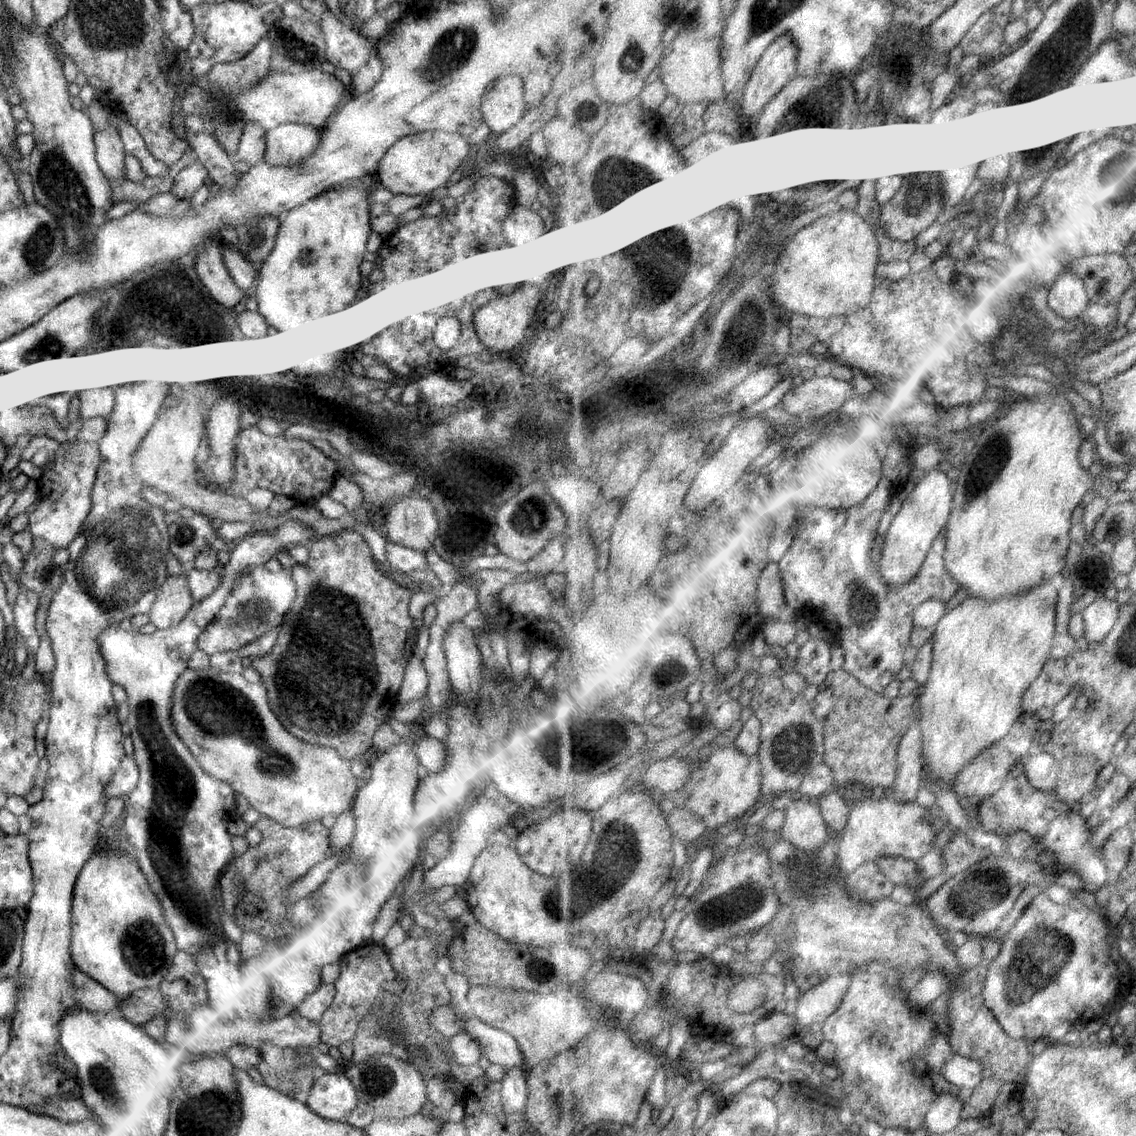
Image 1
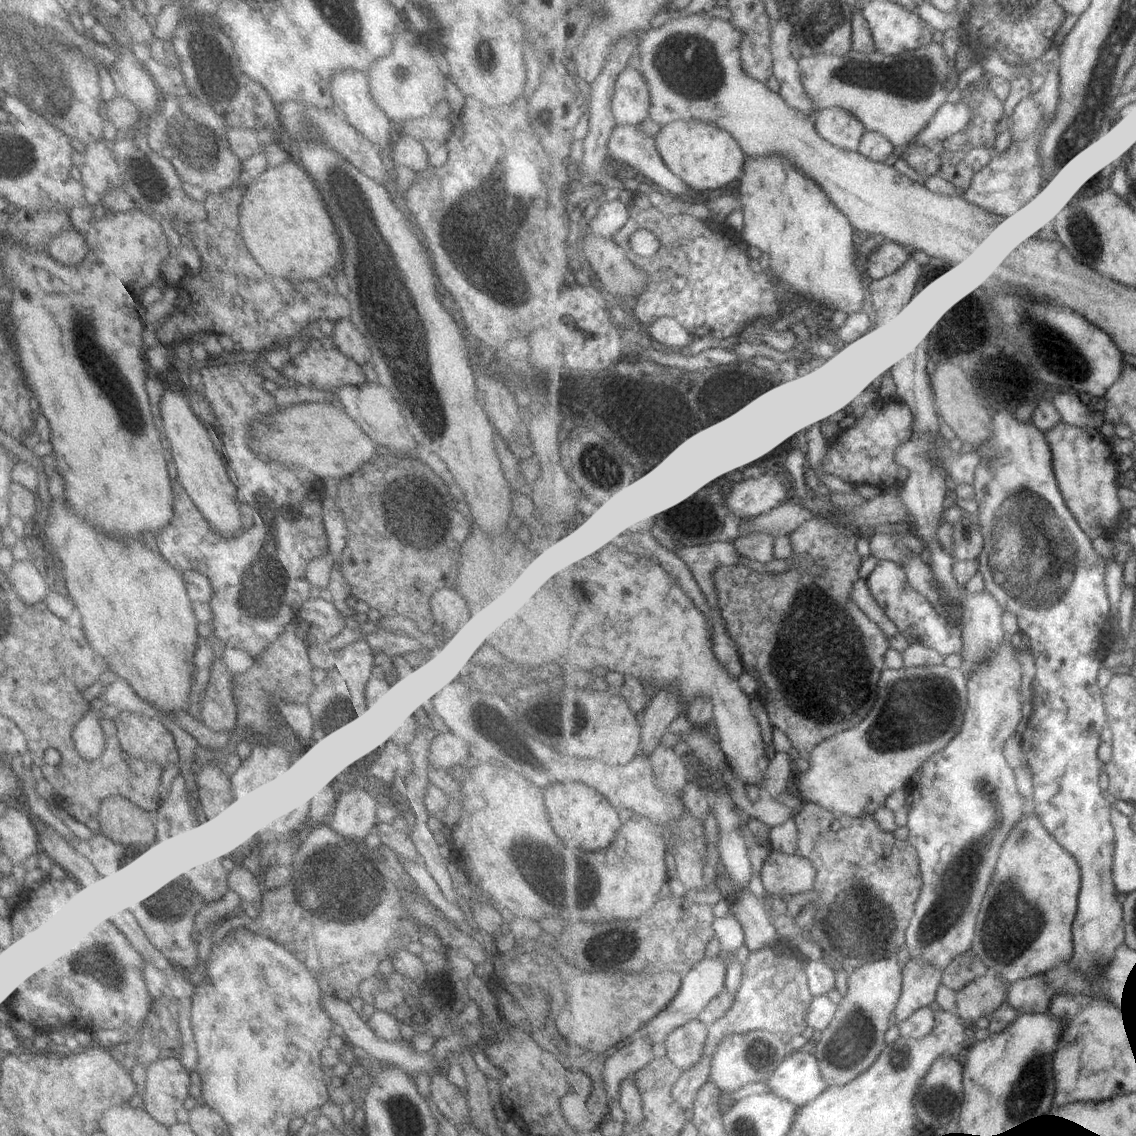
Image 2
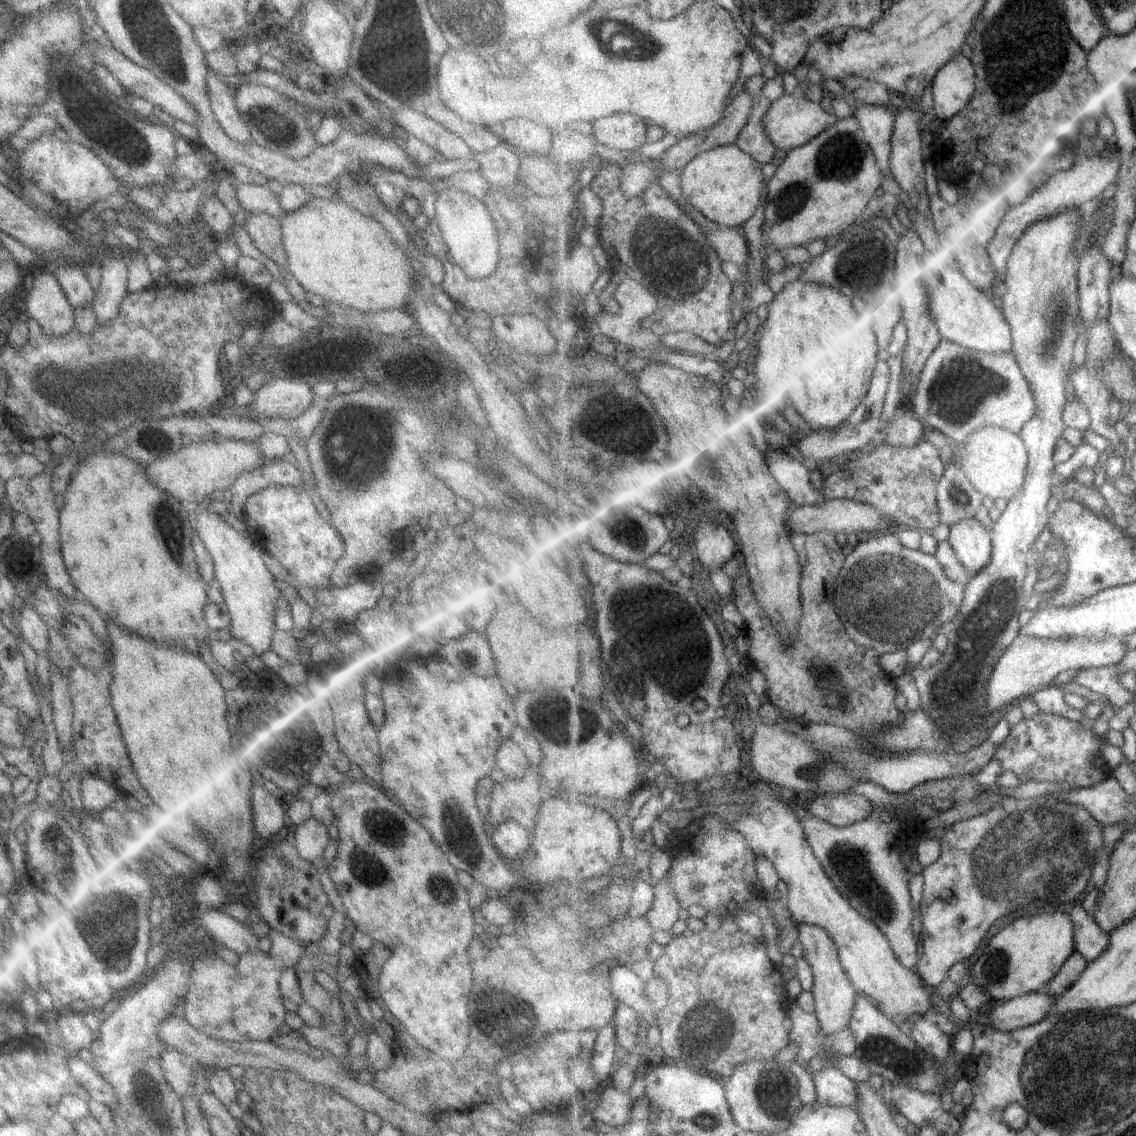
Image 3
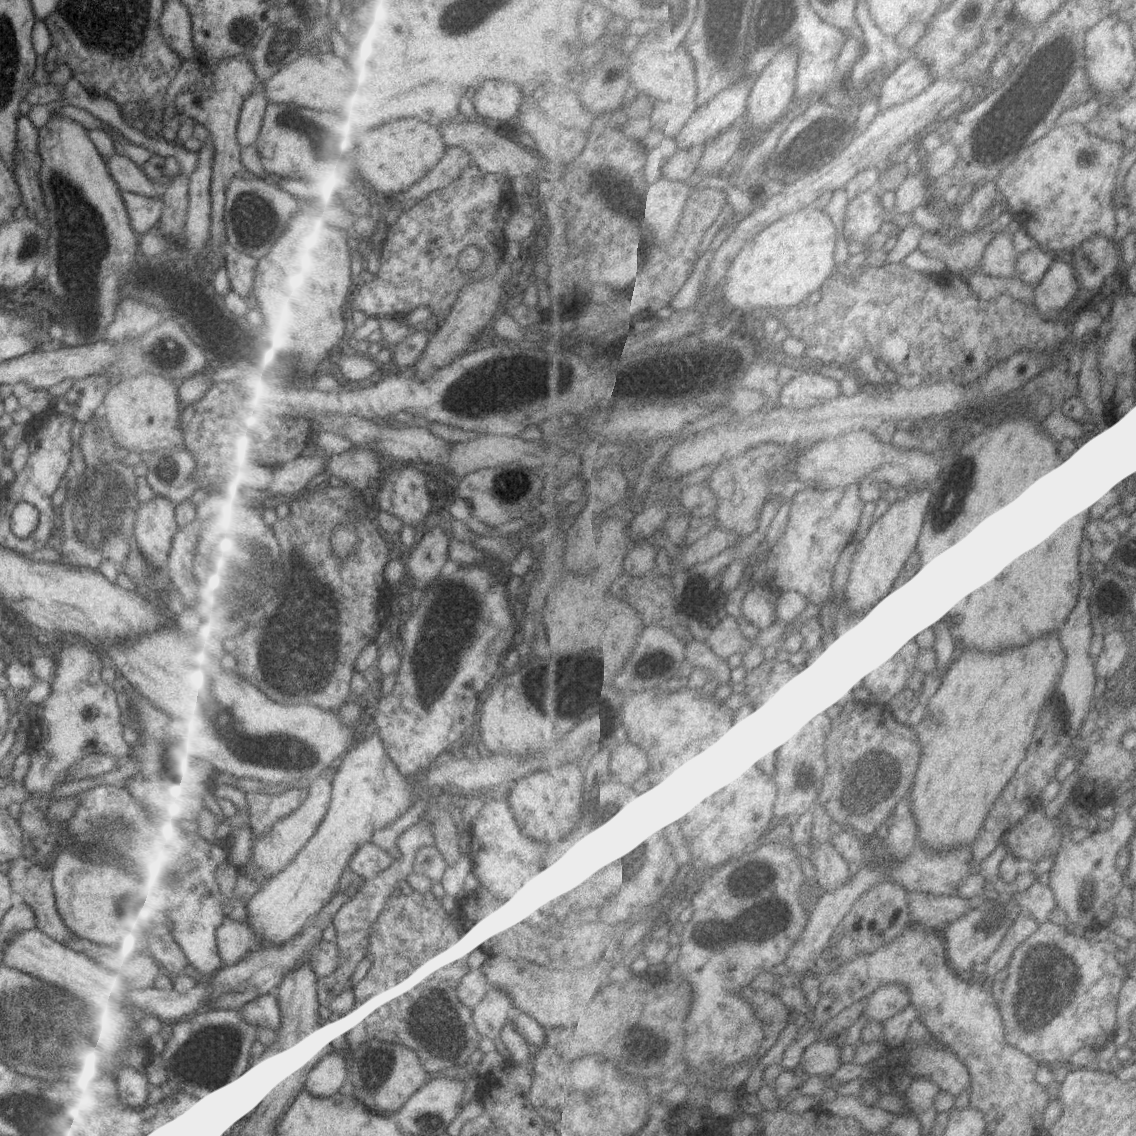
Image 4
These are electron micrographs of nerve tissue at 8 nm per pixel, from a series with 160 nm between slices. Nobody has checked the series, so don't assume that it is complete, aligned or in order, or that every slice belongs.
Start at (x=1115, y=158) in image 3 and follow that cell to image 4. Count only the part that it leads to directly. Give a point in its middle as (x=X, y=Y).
(x=143, y=212)

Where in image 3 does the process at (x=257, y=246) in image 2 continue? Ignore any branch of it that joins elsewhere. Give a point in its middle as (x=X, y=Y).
(x=334, y=253)

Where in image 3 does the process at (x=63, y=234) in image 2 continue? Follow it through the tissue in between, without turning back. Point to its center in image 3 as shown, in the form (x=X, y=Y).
(x=45, y=304)

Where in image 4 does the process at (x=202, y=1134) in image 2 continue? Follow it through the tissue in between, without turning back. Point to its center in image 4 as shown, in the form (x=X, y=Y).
(x=966, y=1126)

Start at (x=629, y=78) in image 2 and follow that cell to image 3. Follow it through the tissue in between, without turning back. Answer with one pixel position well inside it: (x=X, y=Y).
(x=623, y=132)

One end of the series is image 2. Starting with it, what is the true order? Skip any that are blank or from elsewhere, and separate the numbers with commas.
2, 1, 4, 3

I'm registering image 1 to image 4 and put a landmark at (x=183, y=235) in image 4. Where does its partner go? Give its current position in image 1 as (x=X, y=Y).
(x=188, y=250)

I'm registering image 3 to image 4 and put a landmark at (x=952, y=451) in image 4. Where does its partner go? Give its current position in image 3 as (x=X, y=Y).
(x=159, y=451)

